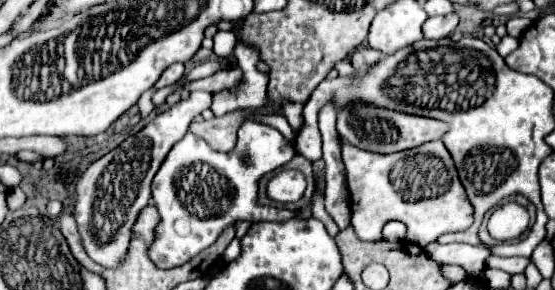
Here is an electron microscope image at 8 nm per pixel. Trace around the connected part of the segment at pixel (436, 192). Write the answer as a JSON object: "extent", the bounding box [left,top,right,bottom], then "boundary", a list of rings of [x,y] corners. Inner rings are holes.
{"extent":[339,138,473,248],"boundary":[[[343,138],[339,140],[351,194],[351,226],[359,240],[381,240],[383,226],[391,220],[399,220],[407,226],[405,238],[425,248],[435,242],[437,236],[461,232],[473,224],[473,208],[459,182],[451,154],[441,140],[395,154],[375,154],[355,148]]]}

